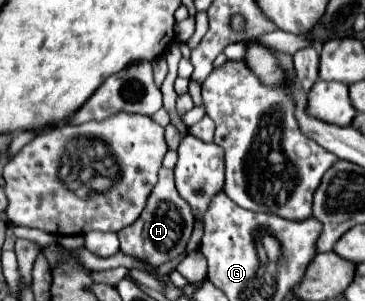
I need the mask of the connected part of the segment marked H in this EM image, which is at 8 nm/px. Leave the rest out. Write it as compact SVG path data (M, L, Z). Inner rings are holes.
M161 168L159 170L159 182L155 184L155 188L149 196L143 214L135 220L135 224L131 224L119 232L121 252L135 256L135 258L139 258L151 266L161 266L161 264L177 258L185 250L191 232L193 232L191 208L175 190L173 170Z

